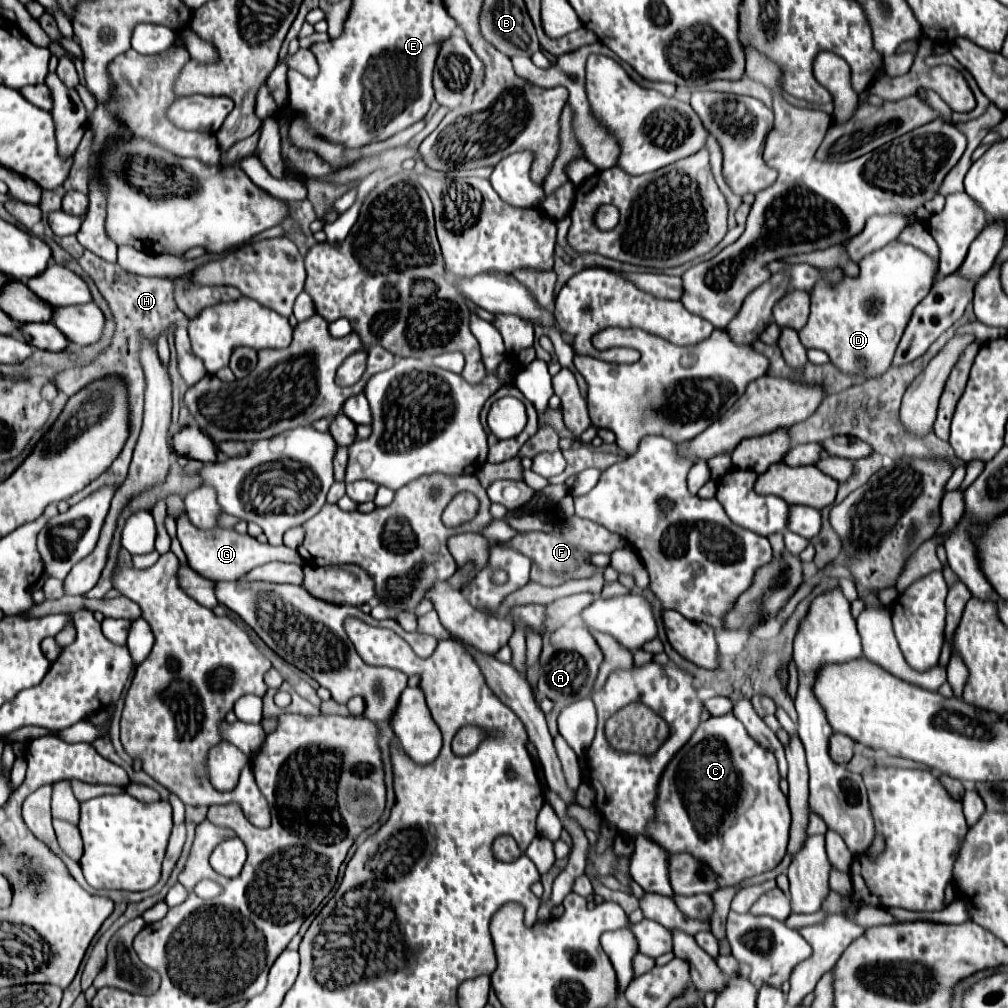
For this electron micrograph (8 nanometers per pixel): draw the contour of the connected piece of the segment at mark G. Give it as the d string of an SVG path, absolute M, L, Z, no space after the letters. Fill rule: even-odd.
M185 515L177 519L177 539L189 559L189 567L195 569L199 575L211 579L211 581L237 581L245 577L251 569L271 563L271 561L283 561L283 563L303 563L301 555L295 549L289 549L285 545L269 545L259 543L251 535L239 535L235 529L211 529L201 531L193 527Z

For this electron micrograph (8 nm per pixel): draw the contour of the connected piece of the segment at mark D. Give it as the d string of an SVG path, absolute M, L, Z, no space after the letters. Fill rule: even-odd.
M891 241L859 263L859 277L845 277L835 287L817 283L811 291L811 315L799 331L805 349L821 349L845 375L875 377L889 369L897 343L919 301L933 285L935 263L919 249Z

